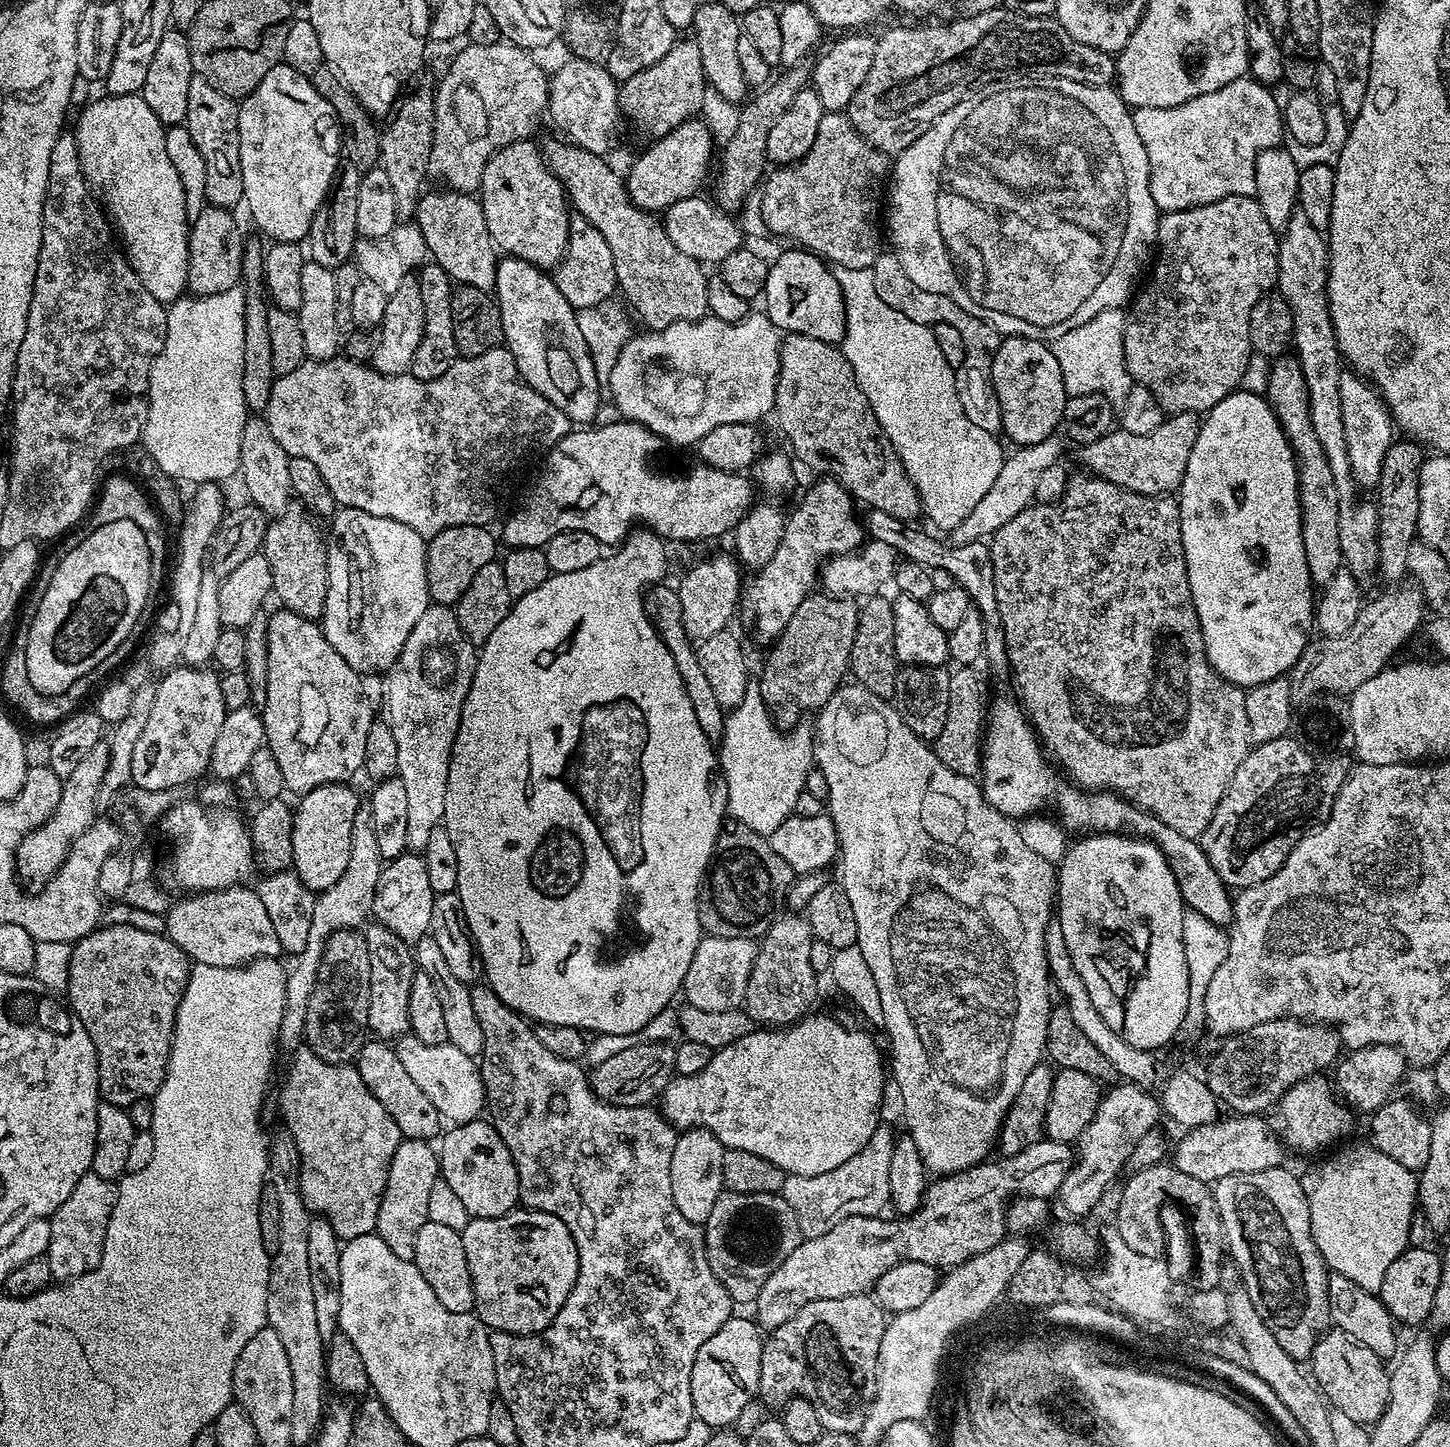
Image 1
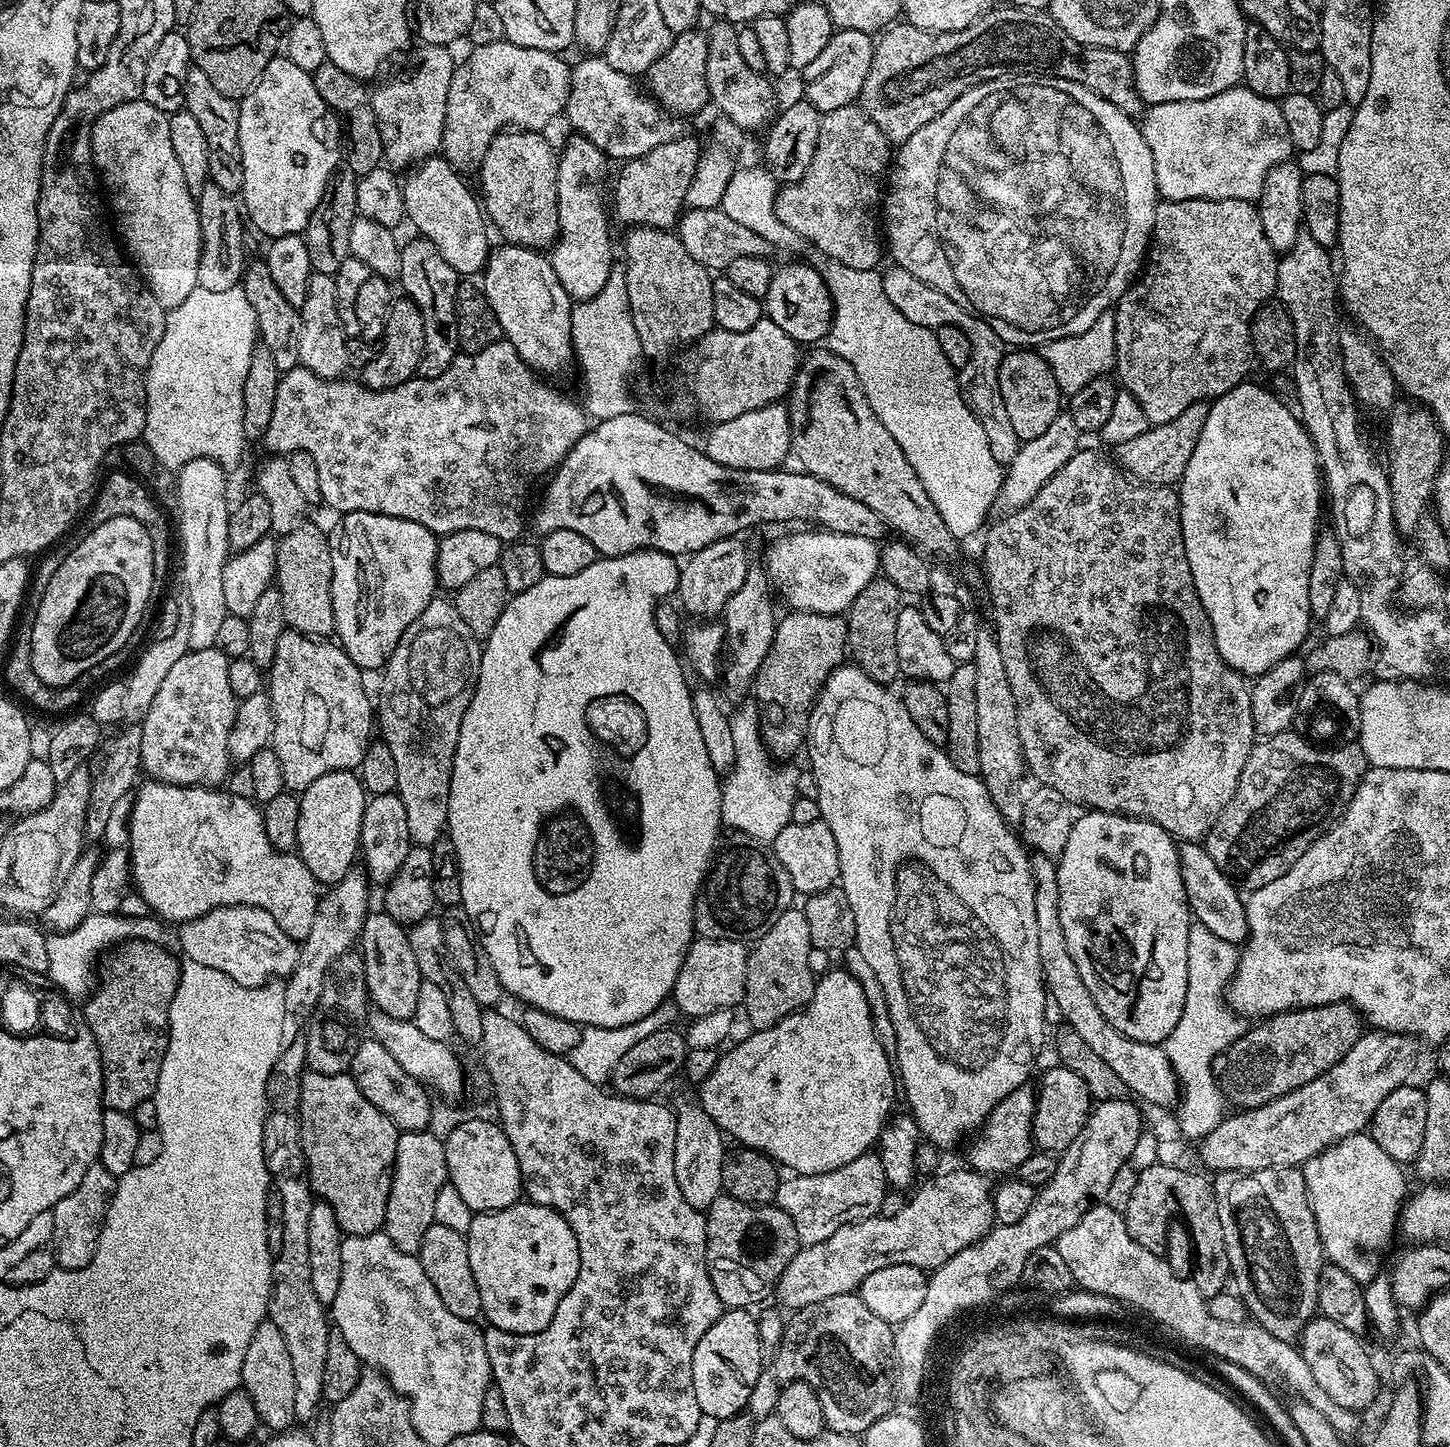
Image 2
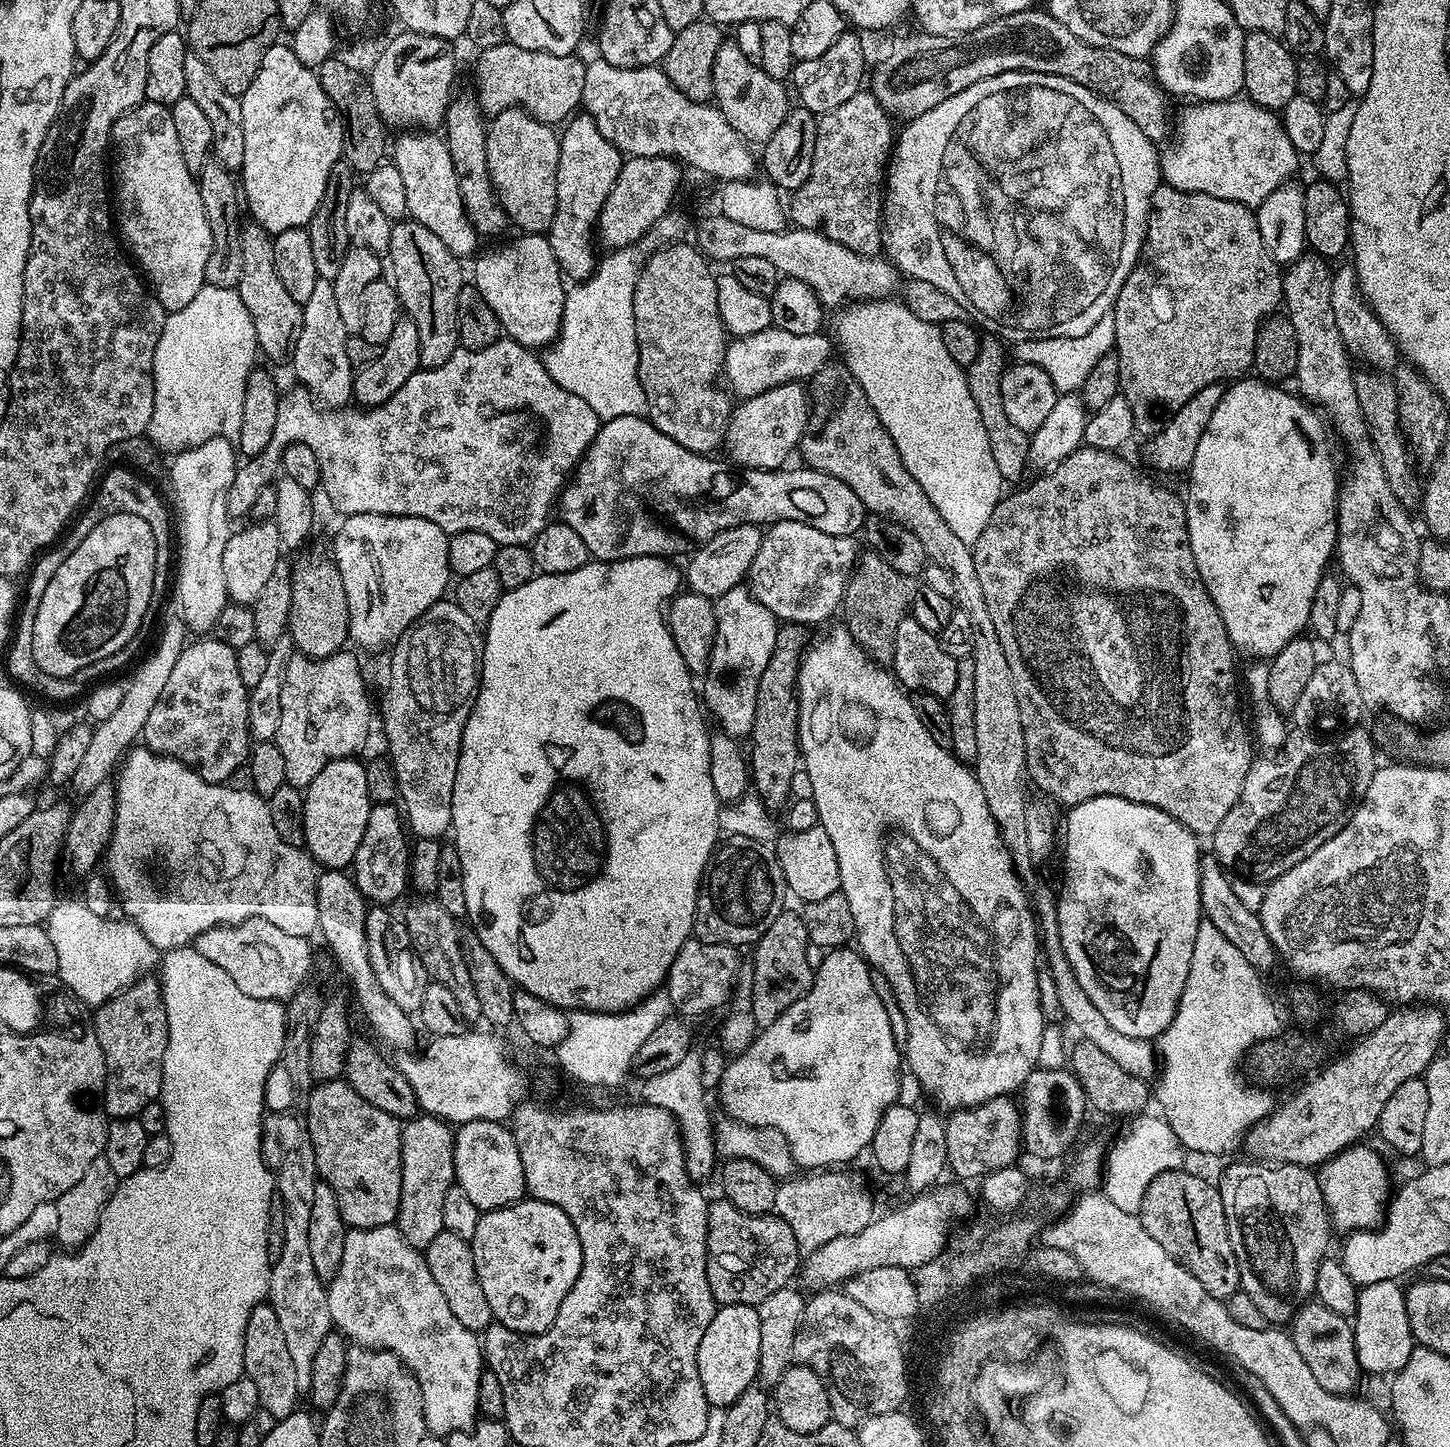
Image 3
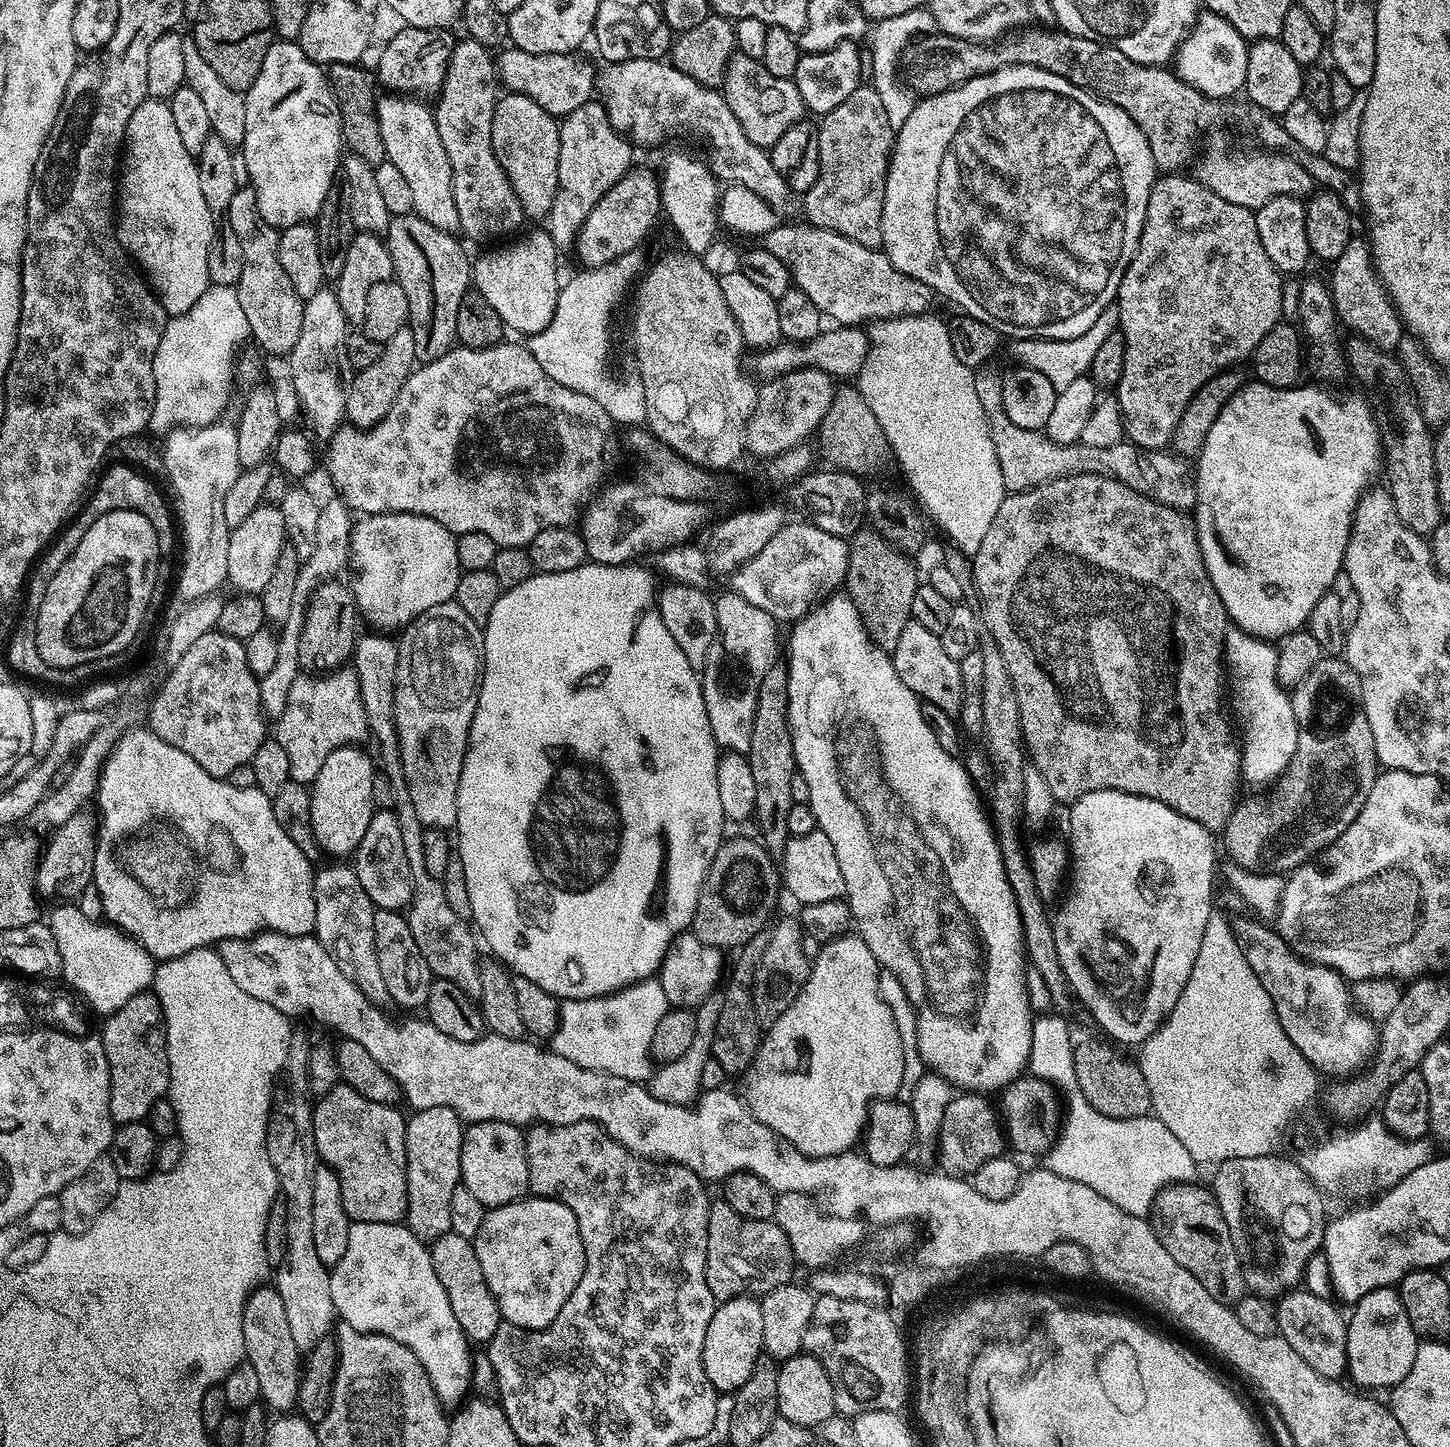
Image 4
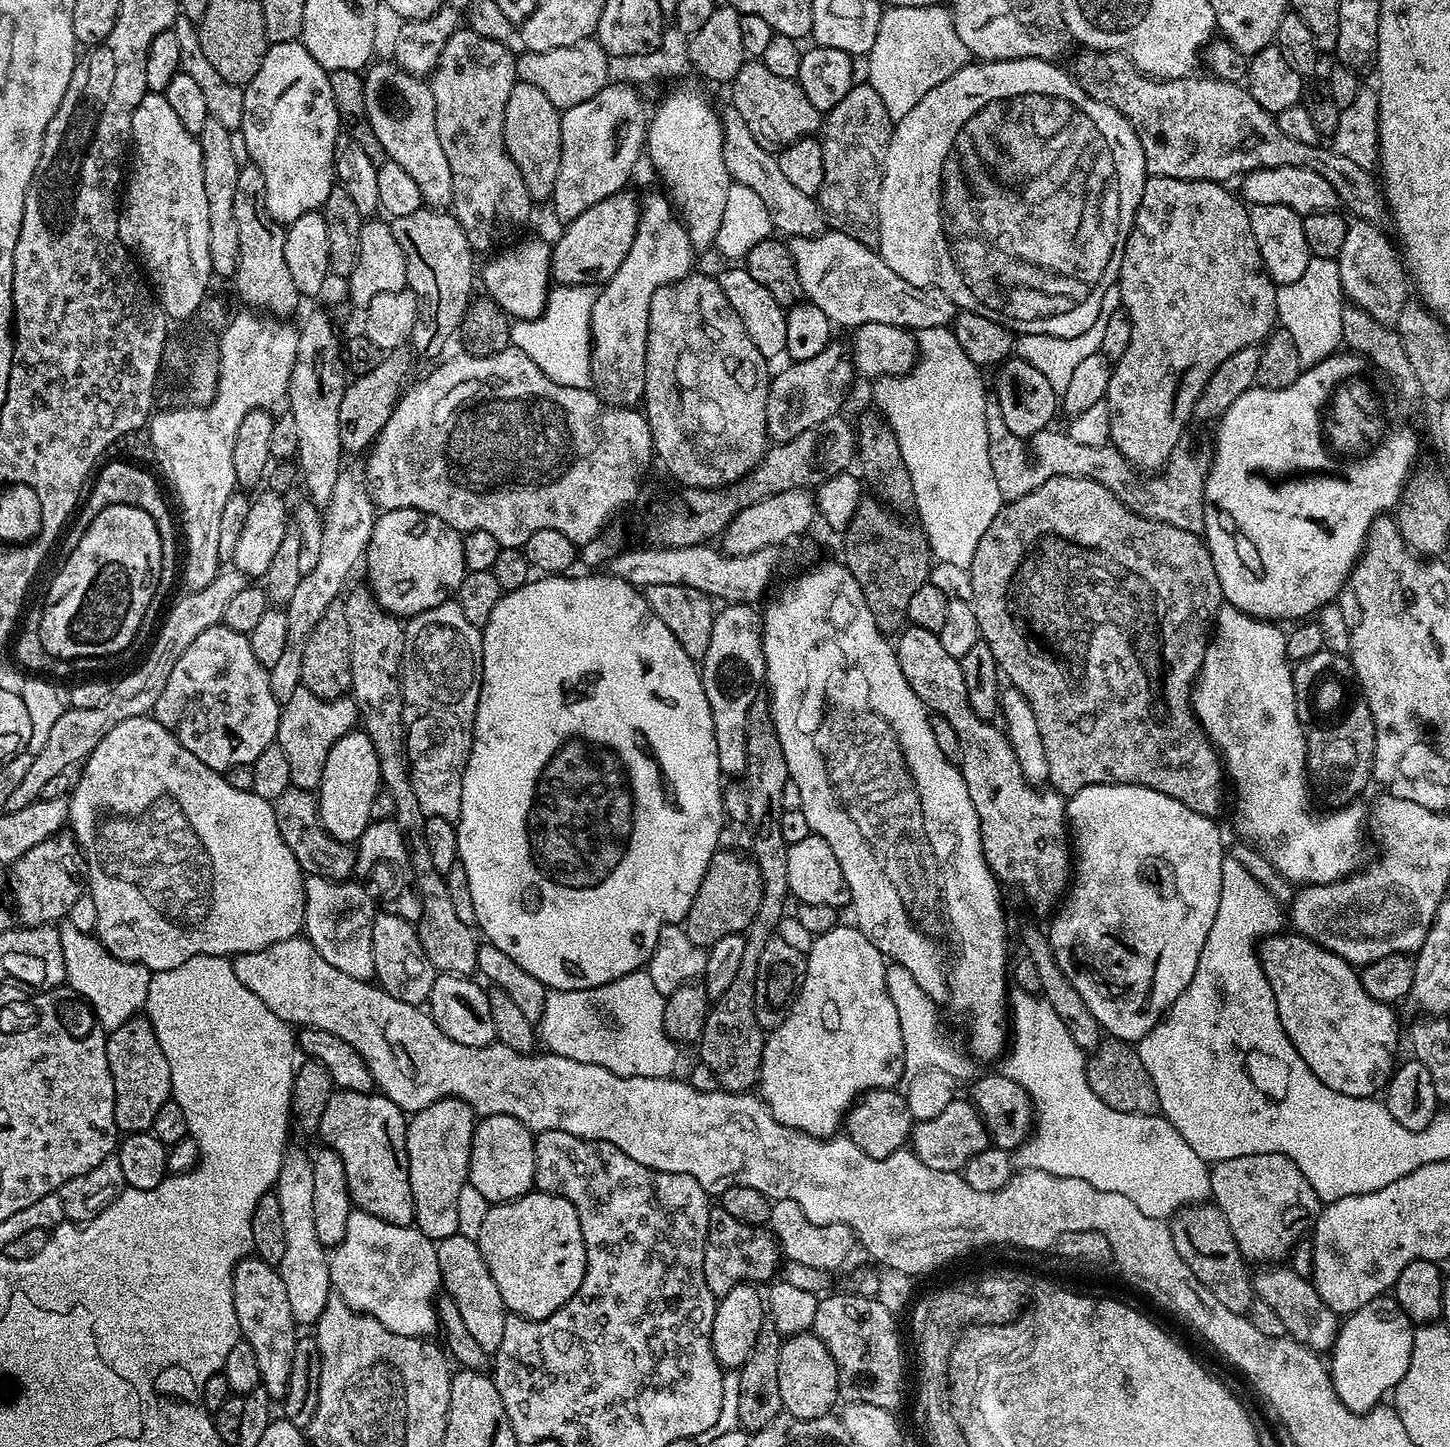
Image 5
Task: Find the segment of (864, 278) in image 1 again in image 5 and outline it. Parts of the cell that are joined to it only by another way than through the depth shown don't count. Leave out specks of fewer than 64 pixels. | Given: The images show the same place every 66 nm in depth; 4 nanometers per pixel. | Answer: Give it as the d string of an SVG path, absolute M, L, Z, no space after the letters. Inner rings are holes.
M951 327L922 329L915 333L915 337L918 353L916 365L905 376L879 377L873 383L876 385L872 388L872 400L877 404L873 405L890 426L890 430L894 432L894 438L898 438L898 450L902 450L902 462L906 462L906 470L910 474L910 482L914 486L914 512L920 515L918 524L919 527L924 529L924 536L928 540L931 555L936 560L971 569L974 550L978 550L978 542L982 540L987 527L990 526L990 522L994 522L994 518L1002 506L998 482L994 479L994 470L991 469L990 465L990 450L988 449L988 435L986 434L986 402L988 398L984 393L984 380L980 377L982 369L980 365L970 362L970 358L966 358L966 353L963 352L962 346L958 346L958 338L954 338Z

